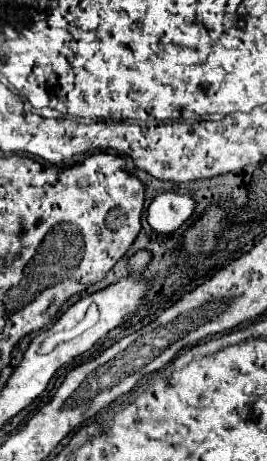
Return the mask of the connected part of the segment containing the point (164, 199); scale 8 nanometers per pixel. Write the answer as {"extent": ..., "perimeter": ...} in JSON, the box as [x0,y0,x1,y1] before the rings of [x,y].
{"extent":[148,194,194,232],"perimeter":[[[158,194],[148,206],[148,224],[158,232],[174,232],[194,212],[194,198],[180,194]]]}

